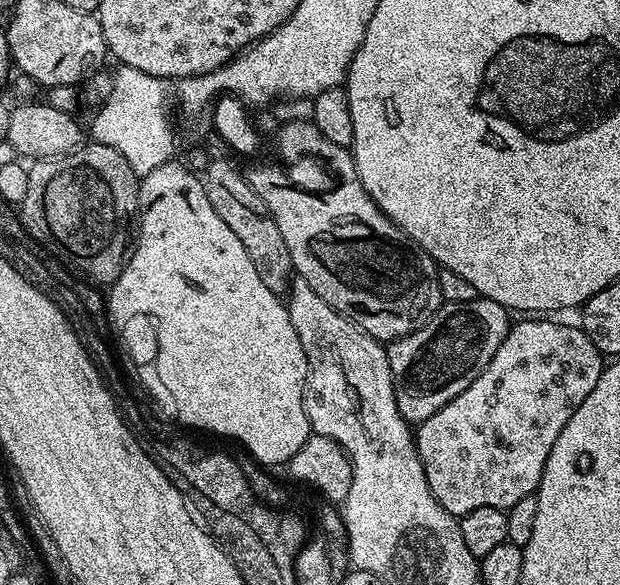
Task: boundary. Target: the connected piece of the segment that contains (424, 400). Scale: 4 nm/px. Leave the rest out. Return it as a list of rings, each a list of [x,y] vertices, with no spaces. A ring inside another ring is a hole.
[[[477,298],[470,302],[444,302],[439,306],[416,331],[387,345],[398,410],[412,426],[420,425],[430,414],[446,406],[446,402],[458,398],[486,370],[510,327],[509,309],[493,300]]]

